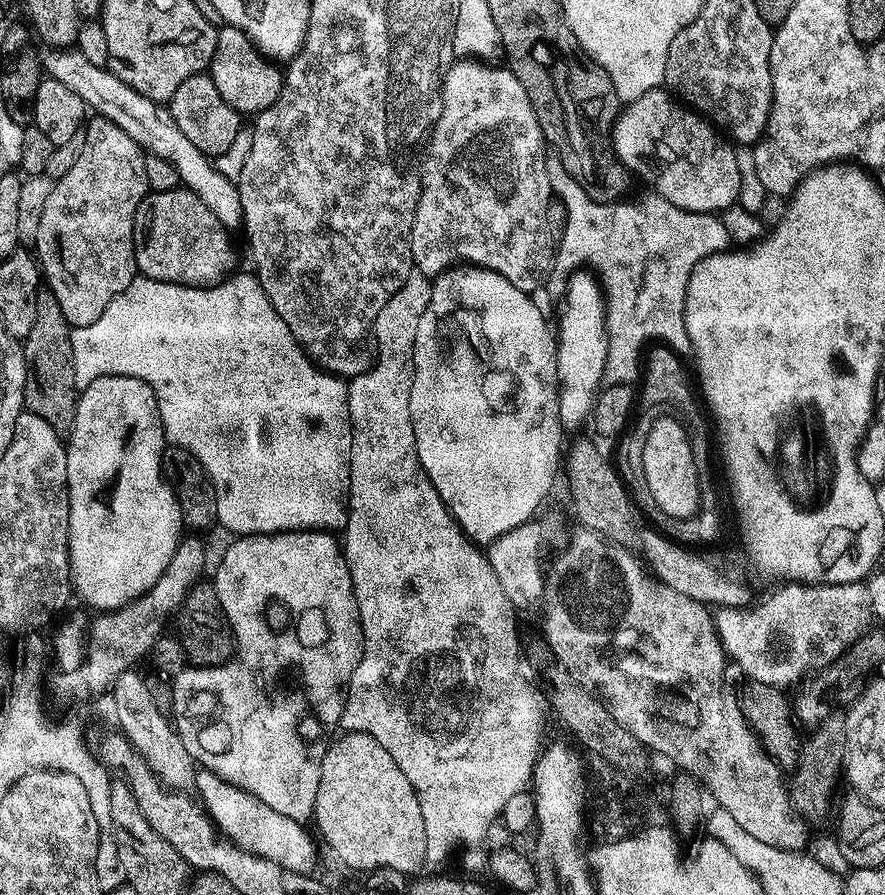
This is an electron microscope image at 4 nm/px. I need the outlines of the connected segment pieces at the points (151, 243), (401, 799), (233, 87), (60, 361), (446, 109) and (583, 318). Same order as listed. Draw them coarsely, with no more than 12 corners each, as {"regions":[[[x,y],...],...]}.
{"regions":[[[183,186],[134,210],[141,276],[212,288],[233,275],[229,229]],[[365,732],[324,749],[314,821],[348,868],[426,864],[410,778]],[[242,30],[216,33],[210,75],[241,114],[280,96],[281,69]],[[46,286],[22,347],[25,409],[67,433],[72,329]],[[460,58],[420,162],[415,271],[554,268],[542,123]],[[576,274],[558,324],[560,423],[592,415],[608,331],[602,289]]]}

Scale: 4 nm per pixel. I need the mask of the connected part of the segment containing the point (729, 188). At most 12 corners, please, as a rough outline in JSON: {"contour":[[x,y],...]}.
{"contour":[[667,91],[616,117],[616,157],[682,210],[740,199],[737,149]]}

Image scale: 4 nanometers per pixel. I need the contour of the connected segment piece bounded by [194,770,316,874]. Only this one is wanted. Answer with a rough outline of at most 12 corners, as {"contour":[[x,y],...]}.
{"contour":[[200,770],[194,786],[227,839],[311,873],[305,825]]}

